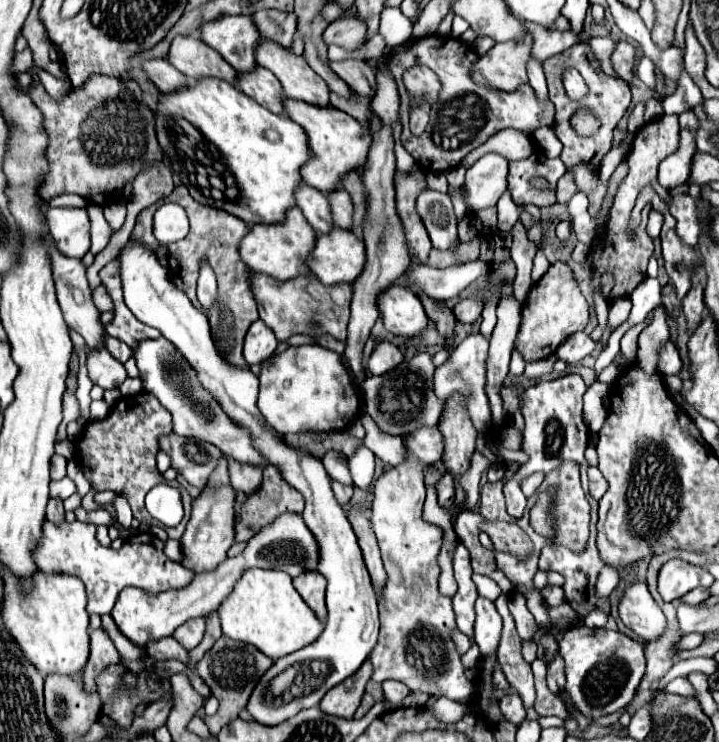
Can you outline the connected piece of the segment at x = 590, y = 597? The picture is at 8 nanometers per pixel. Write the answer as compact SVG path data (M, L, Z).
M590 497L590 507L592 507L592 521L590 521L590 541L586 545L584 551L580 553L574 553L572 549L564 547L564 545L558 545L558 543L548 543L542 547L542 553L540 553L540 569L550 569L550 571L558 571L564 575L564 595L566 595L566 601L572 605L572 609L578 613L578 615L588 615L590 611L598 609L603 611L608 616L610 615L610 599L608 597L600 597L596 593L596 579L598 579L598 573L600 569L604 567L604 561L598 553L598 547L596 547L596 511L598 511L598 503Z

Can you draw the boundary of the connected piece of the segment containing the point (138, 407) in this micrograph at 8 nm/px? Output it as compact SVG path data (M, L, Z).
M138 393L132 397L124 397L118 401L118 405L112 407L110 415L102 421L92 421L86 425L86 429L82 431L82 437L78 439L78 451L80 451L80 463L84 469L114 469L114 471L130 471L130 481L116 481L116 479L88 479L90 485L96 491L104 491L104 489L112 489L118 495L124 495L132 507L132 513L138 521L148 521L150 513L144 507L144 497L148 491L144 491L144 485L150 485L150 489L158 483L168 483L176 489L180 489L182 493L182 503L184 503L184 519L180 521L178 527L166 527L160 521L150 519L150 525L158 525L162 527L168 537L180 539L186 523L190 519L190 509L192 509L192 497L176 483L176 481L166 481L162 477L162 473L156 467L156 453L158 453L158 441L162 435L172 433L172 415L166 407L162 407L162 403L152 395L152 393Z

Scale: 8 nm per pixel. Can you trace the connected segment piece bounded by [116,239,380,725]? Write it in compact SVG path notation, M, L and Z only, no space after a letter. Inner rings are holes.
M130 239L118 253L118 263L120 263L120 277L122 277L122 289L124 289L124 301L128 309L136 315L138 321L158 329L162 337L166 337L178 351L180 355L190 363L190 367L196 371L198 381L206 391L210 391L212 399L220 405L222 411L242 429L250 433L254 449L264 457L268 465L274 465L280 469L282 479L286 479L288 485L298 489L304 499L306 499L306 509L304 509L304 519L310 531L314 531L314 537L318 539L318 545L322 547L322 561L318 565L318 573L322 573L328 581L326 589L326 605L328 605L328 619L324 625L322 635L306 645L304 649L292 653L290 657L280 657L258 681L250 701L248 701L248 711L254 717L254 721L262 725L278 725L290 717L294 717L298 711L314 707L320 703L320 699L326 695L328 689L344 681L346 677L354 675L364 659L372 653L372 649L378 643L378 607L376 607L376 595L374 587L370 581L370 575L366 571L362 551L356 543L356 535L350 527L350 521L346 519L344 509L338 505L334 491L332 491L332 479L322 463L320 457L304 451L302 447L288 445L284 437L274 431L262 417L262 413L256 407L256 395L258 395L258 377L252 373L250 367L236 367L224 359L224 355L216 349L214 339L210 335L210 325L208 319L202 311L198 311L190 299L170 281L168 269L162 267L154 255L152 249L148 249L142 241ZM304 661L326 661L330 667L328 677L324 683L312 691L310 695L302 695L292 699L290 703L284 705L268 705L264 691L268 689L270 681L282 673L284 669L304 663Z

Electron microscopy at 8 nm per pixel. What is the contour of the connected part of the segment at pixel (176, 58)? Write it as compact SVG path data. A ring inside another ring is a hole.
M194 35L174 37L166 59L190 79L220 77L228 83L234 83L236 69L230 63L226 63L218 51L214 51Z

